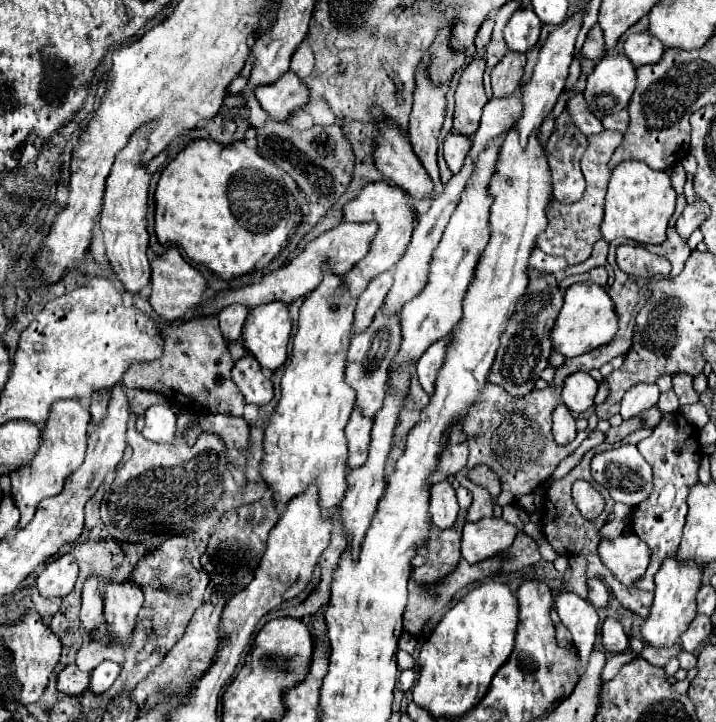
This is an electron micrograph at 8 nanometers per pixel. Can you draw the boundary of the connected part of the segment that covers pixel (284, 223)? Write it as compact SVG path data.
M199 139L199 141L189 141L187 147L183 151L179 151L171 163L163 169L161 179L157 183L155 189L155 233L161 245L181 245L183 251L187 253L187 257L199 265L205 265L209 271L213 271L215 275L219 275L223 281L229 281L233 277L257 271L267 267L283 249L289 233L295 227L295 213L297 213L297 201L293 197L293 193L283 185L283 181L279 181L279 173L277 167L273 163L269 163L267 159L263 159L255 149L249 149L243 141L231 143L231 145L219 145L215 141L207 141L207 139Z

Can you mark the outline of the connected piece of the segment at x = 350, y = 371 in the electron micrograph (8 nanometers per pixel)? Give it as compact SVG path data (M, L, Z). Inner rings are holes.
M379 311L369 325L367 331L361 335L353 335L349 351L347 351L347 367L345 367L345 381L349 387L355 389L355 409L359 409L365 417L373 419L375 413L381 409L385 393L387 393L387 367L399 349L399 317L387 319L383 311Z

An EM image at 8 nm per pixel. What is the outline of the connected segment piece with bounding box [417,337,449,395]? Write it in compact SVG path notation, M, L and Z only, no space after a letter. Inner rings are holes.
M449 337L433 343L425 355L417 361L417 377L419 377L419 383L425 387L425 391L429 395L433 395L433 387L435 387L435 379L437 379L437 373L439 369L443 367L445 363L445 355L447 355L447 345L449 343Z

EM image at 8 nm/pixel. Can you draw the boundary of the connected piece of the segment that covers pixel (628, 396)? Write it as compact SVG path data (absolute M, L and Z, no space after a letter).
M641 383L631 387L621 399L621 417L631 419L641 411L653 407L659 399L659 389L655 383Z

